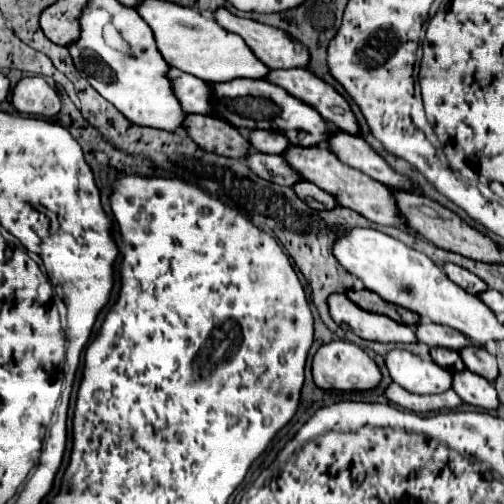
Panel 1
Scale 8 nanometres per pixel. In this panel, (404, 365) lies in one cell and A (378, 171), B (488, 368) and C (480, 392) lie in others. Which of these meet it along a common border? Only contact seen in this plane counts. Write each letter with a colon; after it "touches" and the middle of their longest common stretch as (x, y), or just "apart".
A: apart
B: apart
C: touches (451, 380)

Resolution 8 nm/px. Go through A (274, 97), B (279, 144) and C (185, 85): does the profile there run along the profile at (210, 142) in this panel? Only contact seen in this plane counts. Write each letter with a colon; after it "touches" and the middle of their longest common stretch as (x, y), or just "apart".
A: touches (228, 123)
B: touches (247, 139)
C: touches (197, 114)

